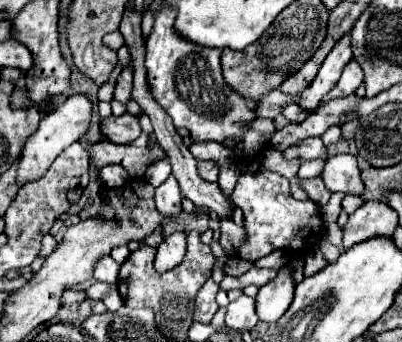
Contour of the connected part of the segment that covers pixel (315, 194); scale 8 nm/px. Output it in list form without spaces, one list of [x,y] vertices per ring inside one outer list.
[[[298,178],[298,184],[308,194],[308,198],[312,198],[318,206],[324,206],[332,196],[332,192],[322,184],[322,178],[310,178],[310,180]]]

